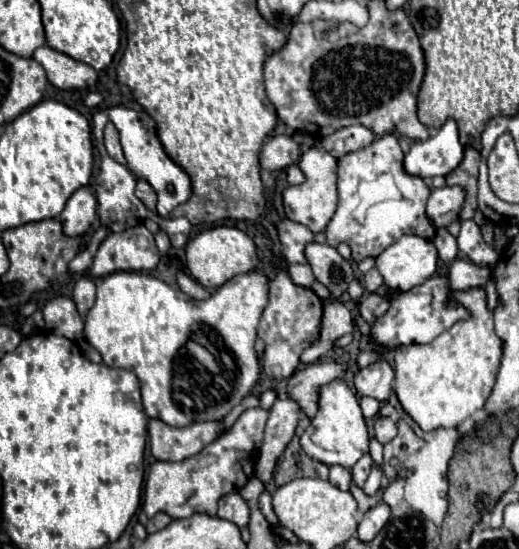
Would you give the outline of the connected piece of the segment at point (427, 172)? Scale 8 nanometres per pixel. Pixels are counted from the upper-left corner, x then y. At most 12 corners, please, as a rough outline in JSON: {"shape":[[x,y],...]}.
{"shape":[[456,122],[410,146],[408,174],[446,176],[462,162]]}

